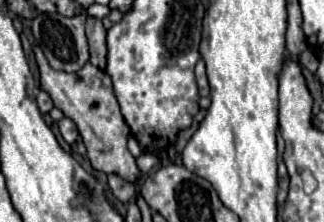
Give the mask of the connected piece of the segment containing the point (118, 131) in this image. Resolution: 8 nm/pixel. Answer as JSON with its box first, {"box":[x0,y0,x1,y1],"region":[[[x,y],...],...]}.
{"box":[33,47,141,183],"region":[[[33,47],[33,53],[35,53],[37,65],[39,65],[39,73],[41,73],[41,89],[47,91],[49,97],[53,99],[55,107],[61,109],[63,115],[69,117],[77,125],[81,139],[87,147],[87,157],[89,157],[91,165],[97,171],[103,171],[107,175],[115,173],[129,183],[135,183],[137,179],[141,179],[141,171],[137,169],[137,161],[127,149],[127,139],[129,139],[131,131],[129,131],[129,125],[125,123],[125,119],[119,111],[119,105],[117,105],[117,99],[113,93],[111,77],[105,71],[93,67],[91,63],[87,63],[75,75],[55,71],[47,63],[47,59],[39,47]]]}

